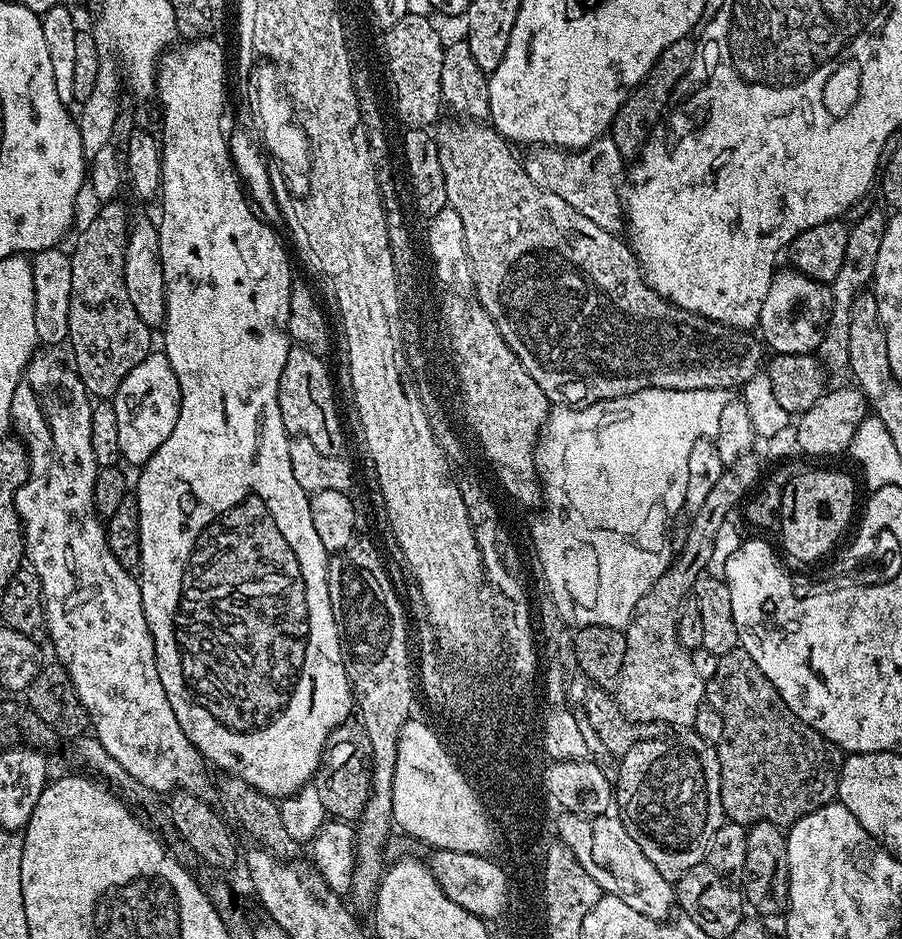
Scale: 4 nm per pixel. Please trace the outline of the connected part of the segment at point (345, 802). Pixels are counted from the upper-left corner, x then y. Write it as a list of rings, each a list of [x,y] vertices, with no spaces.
[[[355,719],[345,720],[328,736],[314,783],[318,798],[329,817],[347,822],[359,820],[372,789],[371,759],[370,738],[366,738],[366,730]]]

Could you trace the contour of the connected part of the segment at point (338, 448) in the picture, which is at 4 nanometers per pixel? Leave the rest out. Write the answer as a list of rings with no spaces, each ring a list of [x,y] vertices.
[[[289,347],[286,366],[282,366],[278,402],[282,422],[292,436],[305,436],[314,442],[317,450],[327,456],[340,456],[344,448],[344,428],[340,425],[340,412],[336,409],[336,392],[332,389],[332,376],[325,361],[310,350]]]

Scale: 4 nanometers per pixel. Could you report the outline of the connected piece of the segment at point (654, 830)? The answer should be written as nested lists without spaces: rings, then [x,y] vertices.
[[[680,730],[677,736],[668,736],[665,738],[657,738],[653,740],[640,740],[632,749],[628,750],[624,756],[619,757],[621,770],[619,778],[614,785],[614,804],[618,810],[618,817],[626,831],[638,842],[639,849],[647,858],[658,868],[662,875],[669,878],[679,878],[686,870],[690,870],[690,866],[698,866],[705,863],[708,854],[708,843],[715,832],[726,822],[724,815],[724,807],[722,806],[722,798],[720,797],[720,763],[718,762],[718,754],[713,745],[707,744],[702,737],[694,730]]]

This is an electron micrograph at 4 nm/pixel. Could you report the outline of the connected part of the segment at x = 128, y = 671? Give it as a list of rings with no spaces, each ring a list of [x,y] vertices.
[[[33,355],[32,361],[26,366],[26,370],[18,382],[18,390],[14,390],[14,402],[12,403],[12,428],[28,450],[28,481],[16,492],[16,512],[20,516],[24,530],[24,555],[31,571],[35,572],[36,577],[40,580],[40,589],[44,595],[44,623],[46,633],[48,632],[49,638],[52,639],[52,648],[56,651],[55,659],[66,670],[66,674],[70,674],[70,682],[74,686],[82,706],[88,711],[90,728],[96,740],[102,742],[106,754],[110,754],[110,758],[114,758],[114,762],[118,762],[118,766],[122,766],[122,770],[126,770],[126,774],[130,774],[130,778],[142,782],[142,786],[146,786],[154,794],[160,794],[160,792],[168,794],[173,790],[179,790],[208,800],[211,797],[210,794],[213,795],[214,792],[214,780],[212,776],[208,777],[210,768],[202,759],[200,751],[192,745],[190,738],[186,738],[182,726],[178,726],[178,718],[174,718],[174,710],[166,698],[166,690],[162,686],[156,665],[154,638],[152,631],[148,629],[146,614],[142,606],[139,579],[133,573],[127,572],[118,562],[118,558],[114,558],[114,554],[110,554],[110,546],[104,533],[105,521],[96,513],[94,482],[98,465],[94,458],[94,446],[90,442],[93,401],[84,388],[84,383],[67,363],[64,365],[62,361],[55,360],[52,356],[40,355]]]

